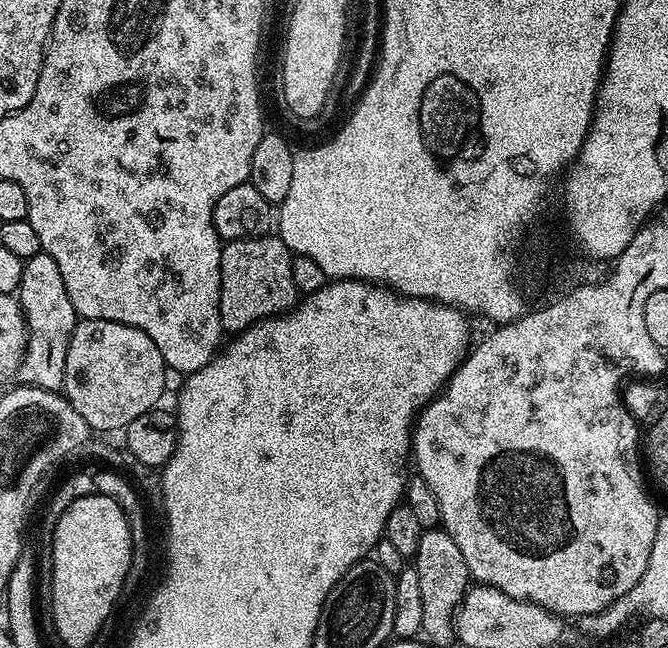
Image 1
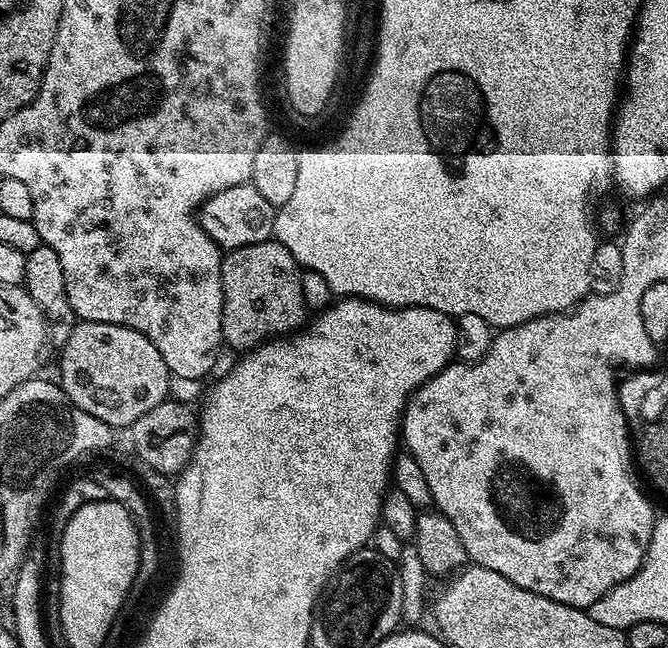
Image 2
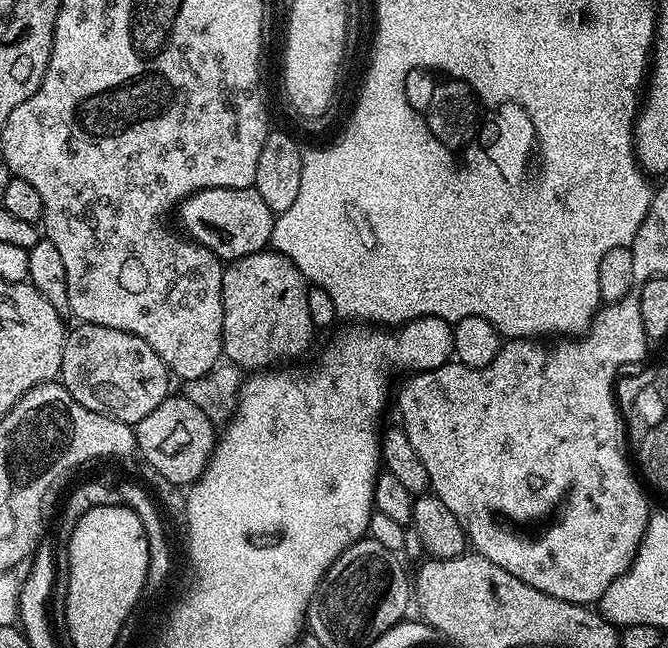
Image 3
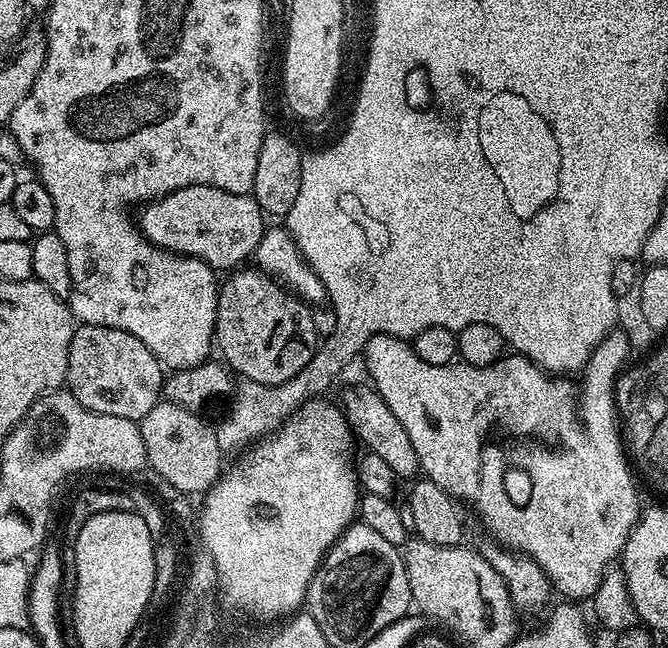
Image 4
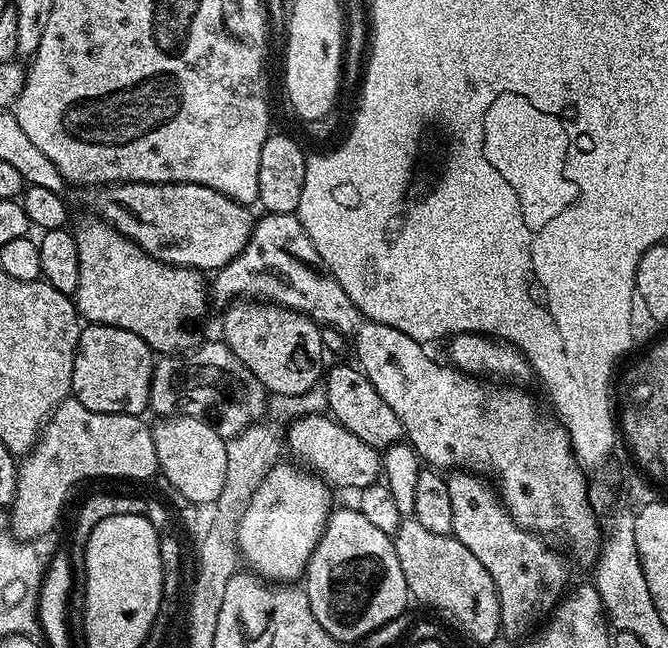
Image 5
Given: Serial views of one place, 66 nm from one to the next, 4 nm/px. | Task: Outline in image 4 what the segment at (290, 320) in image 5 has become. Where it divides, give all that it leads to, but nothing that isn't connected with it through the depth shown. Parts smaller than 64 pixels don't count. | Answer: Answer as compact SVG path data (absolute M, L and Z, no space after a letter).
M244 266L233 271L228 281L219 285L216 297L216 338L214 341L221 352L223 363L237 377L253 380L255 384L285 384L290 382L314 358L318 347L318 337L314 330L313 309L294 292L289 292L280 281L267 276L255 266Z

